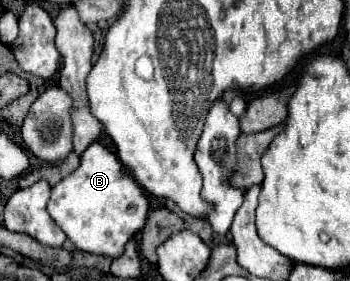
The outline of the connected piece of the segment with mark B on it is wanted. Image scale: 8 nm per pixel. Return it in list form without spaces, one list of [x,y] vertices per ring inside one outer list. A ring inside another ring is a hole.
[[[93,142],[83,152],[79,168],[53,186],[47,210],[77,250],[115,258],[123,254],[131,236],[143,230],[149,202],[143,188],[127,172],[123,162],[105,146]]]

